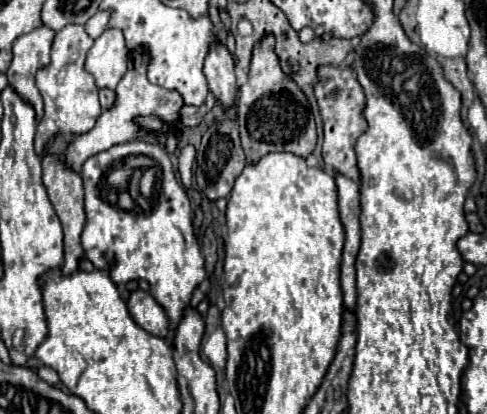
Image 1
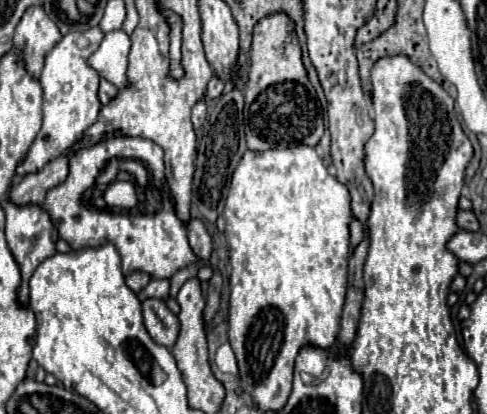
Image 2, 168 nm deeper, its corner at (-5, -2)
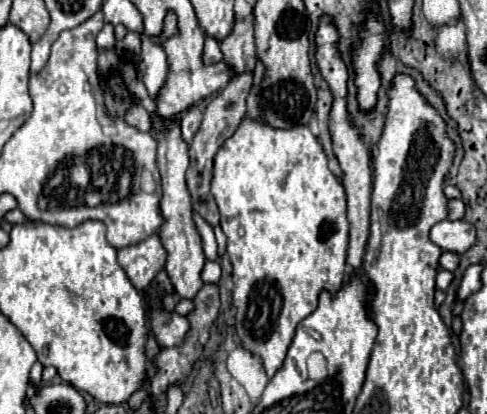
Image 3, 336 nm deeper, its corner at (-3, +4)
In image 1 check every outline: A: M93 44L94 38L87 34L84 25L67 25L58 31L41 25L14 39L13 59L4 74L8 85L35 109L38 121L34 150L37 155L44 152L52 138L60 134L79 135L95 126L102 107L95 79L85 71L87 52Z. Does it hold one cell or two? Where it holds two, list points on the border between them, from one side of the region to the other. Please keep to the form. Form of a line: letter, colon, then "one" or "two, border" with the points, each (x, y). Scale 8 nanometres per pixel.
A: two, border (56, 31), (48, 62), (34, 76), (43, 105), (39, 119)

